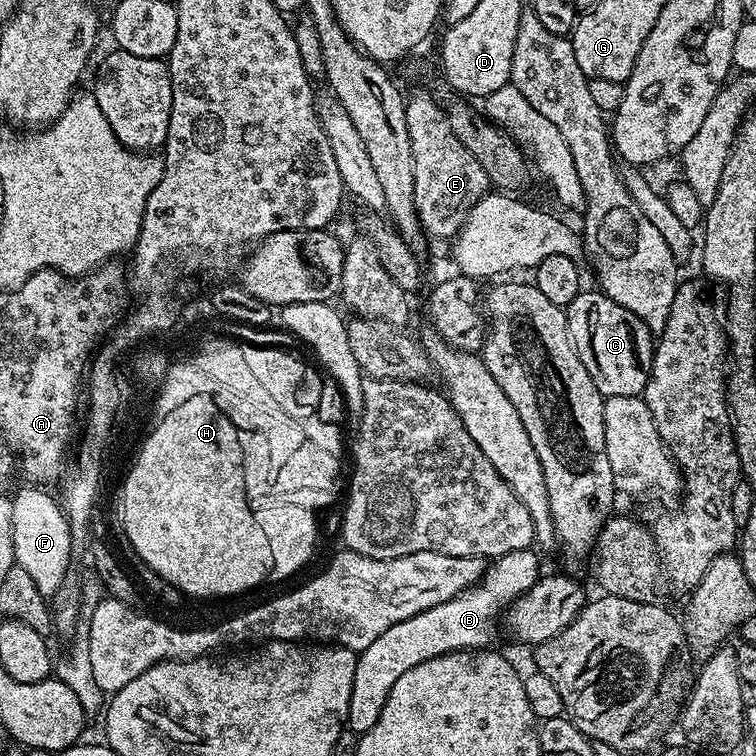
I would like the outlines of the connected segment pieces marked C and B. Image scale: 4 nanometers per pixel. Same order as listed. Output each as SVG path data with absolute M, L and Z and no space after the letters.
M581 290L572 304L567 305L568 329L582 366L594 378L594 386L605 398L641 395L652 369L654 333L626 306L618 306L599 290Z
M532 548L510 550L510 554L497 556L485 567L483 578L474 587L450 598L450 602L430 606L430 610L414 614L414 618L406 618L406 622L390 626L386 634L378 634L378 639L357 655L347 727L357 734L370 730L370 726L378 722L378 714L382 714L382 706L386 706L386 698L390 698L394 682L398 682L406 670L414 670L414 666L442 654L487 649L491 645L488 643L496 636L496 619L499 616L501 619L506 609L540 579L539 558Z

